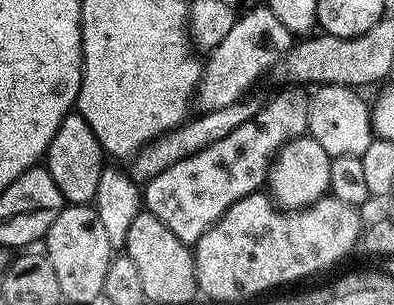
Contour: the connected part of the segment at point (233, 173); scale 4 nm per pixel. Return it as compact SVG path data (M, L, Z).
M299 86L284 87L233 134L181 162L173 162L169 170L161 170L157 178L146 181L142 189L146 211L161 218L181 242L194 246L233 202L260 191L268 183L272 160L290 140L308 135L311 96L303 92Z

